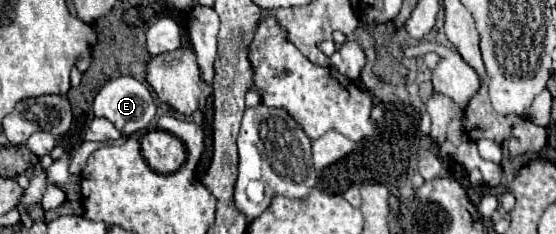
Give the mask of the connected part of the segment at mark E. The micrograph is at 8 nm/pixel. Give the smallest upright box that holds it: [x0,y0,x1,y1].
[94,76,158,136]

